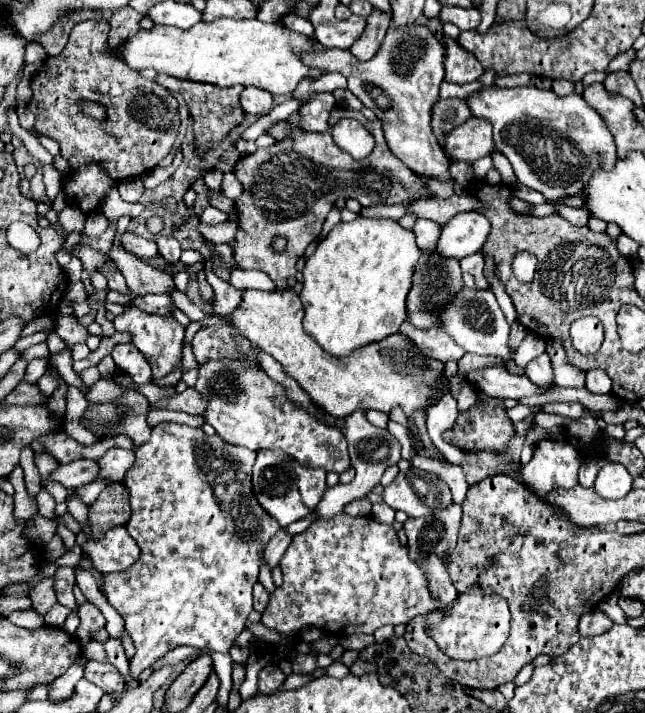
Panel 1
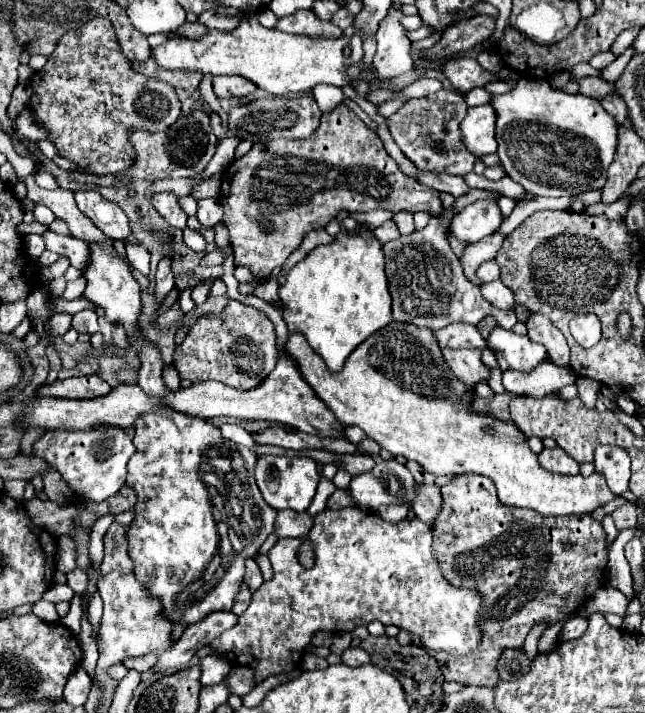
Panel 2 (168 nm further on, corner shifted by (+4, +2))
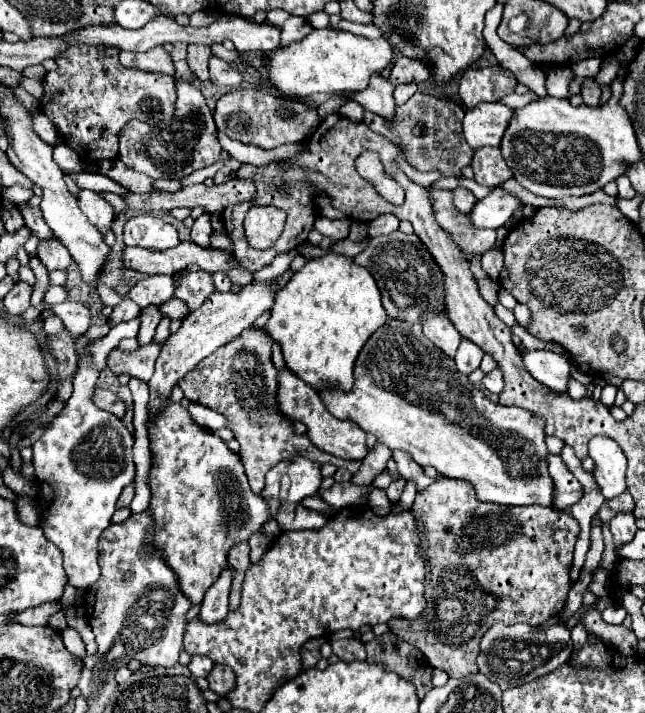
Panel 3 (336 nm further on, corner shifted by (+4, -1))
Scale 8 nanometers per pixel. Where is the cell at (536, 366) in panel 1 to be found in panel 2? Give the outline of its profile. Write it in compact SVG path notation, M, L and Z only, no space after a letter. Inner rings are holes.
M550 361L538 365L538 369L530 373L520 371L504 371L502 373L504 387L514 395L530 395L530 397L544 397L552 391L560 391L568 383L574 383L574 373L570 367L556 367Z

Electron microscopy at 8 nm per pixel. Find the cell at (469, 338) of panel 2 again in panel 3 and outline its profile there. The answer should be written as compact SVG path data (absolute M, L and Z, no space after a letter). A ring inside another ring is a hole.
M461 340L454 358L457 370L462 374L466 374L466 376L472 374L480 366L482 356L484 356L484 352L482 352L480 346L476 346L470 340Z

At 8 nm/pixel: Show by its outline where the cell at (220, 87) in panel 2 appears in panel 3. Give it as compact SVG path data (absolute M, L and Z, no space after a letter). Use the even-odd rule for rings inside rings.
M212 56L208 60L208 68L210 68L210 80L218 86L224 88L238 88L242 84L242 74L240 72L232 72L232 68L228 68L228 62Z

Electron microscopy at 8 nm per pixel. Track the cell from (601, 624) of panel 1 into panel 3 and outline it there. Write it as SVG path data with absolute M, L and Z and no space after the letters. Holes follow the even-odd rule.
M496 622L480 638L480 656L476 658L476 662L478 670L484 676L488 676L488 680L498 684L502 690L508 690L520 684L528 684L556 670L570 658L570 652L572 652L570 630L564 624L556 624L550 628L534 628L528 624L508 626Z

